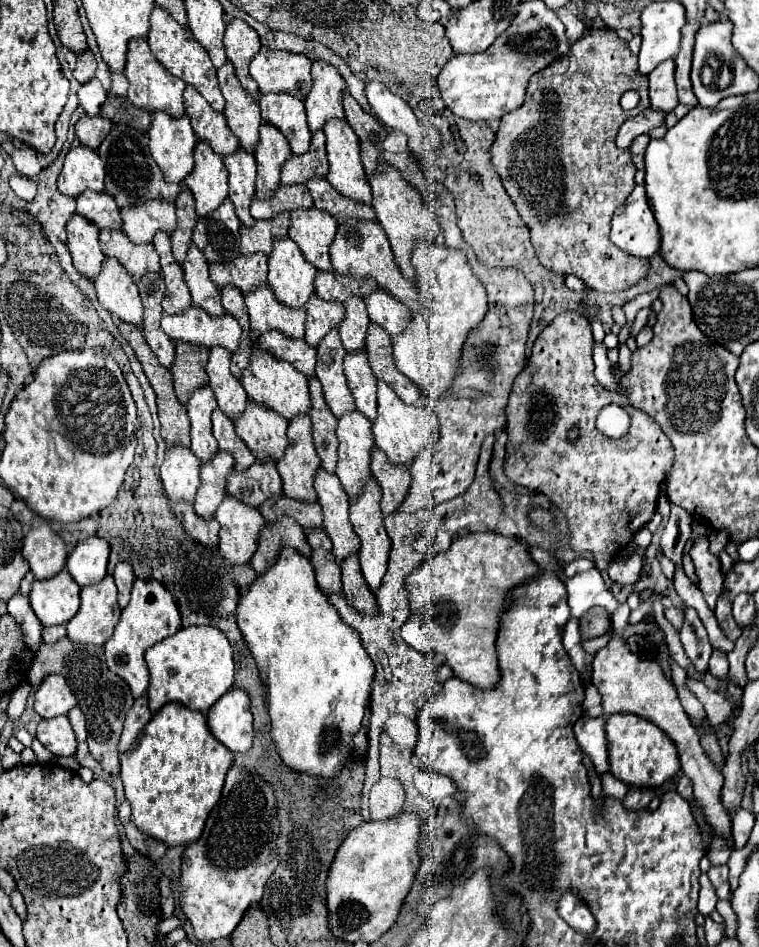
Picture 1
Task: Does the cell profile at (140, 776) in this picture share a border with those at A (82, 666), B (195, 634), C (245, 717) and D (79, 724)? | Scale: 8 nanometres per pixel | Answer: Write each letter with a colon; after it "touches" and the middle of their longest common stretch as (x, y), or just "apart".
A: touches (119, 763)
B: touches (182, 704)
C: touches (216, 738)
D: apart

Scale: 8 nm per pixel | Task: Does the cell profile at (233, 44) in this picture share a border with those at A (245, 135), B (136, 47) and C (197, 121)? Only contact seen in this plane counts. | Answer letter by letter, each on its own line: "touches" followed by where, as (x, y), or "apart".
A: touches (240, 82)
B: apart
C: apart

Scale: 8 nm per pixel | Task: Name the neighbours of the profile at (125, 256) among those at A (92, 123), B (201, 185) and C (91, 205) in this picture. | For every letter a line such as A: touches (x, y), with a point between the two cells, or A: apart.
A: apart
B: apart
C: touches (110, 229)

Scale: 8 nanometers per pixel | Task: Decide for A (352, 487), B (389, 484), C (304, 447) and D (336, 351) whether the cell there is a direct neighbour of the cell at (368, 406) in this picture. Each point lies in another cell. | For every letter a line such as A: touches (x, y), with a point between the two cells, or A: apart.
A: touches (364, 416)
B: apart
C: apart
D: touches (347, 384)

